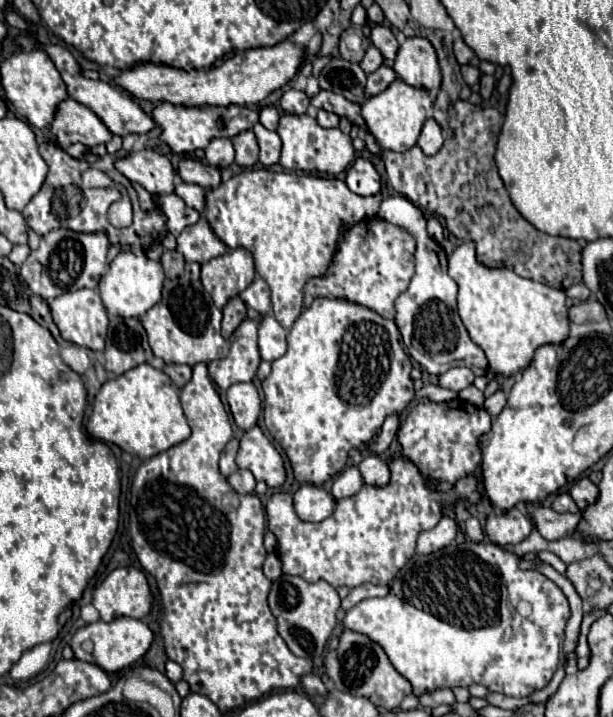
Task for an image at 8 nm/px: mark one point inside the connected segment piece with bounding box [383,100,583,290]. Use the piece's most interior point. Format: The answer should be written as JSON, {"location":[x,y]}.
{"location":[462,176]}

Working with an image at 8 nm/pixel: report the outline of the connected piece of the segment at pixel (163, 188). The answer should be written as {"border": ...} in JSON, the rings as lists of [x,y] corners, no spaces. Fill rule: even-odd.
{"border":[[[151,148],[117,158],[115,168],[131,182],[139,182],[151,194],[167,194],[175,190],[175,170],[171,162]]]}

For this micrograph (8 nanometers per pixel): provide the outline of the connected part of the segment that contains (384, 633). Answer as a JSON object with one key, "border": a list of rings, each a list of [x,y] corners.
{"border":[[[467,540],[463,544],[445,546],[443,550],[437,550],[433,554],[429,554],[429,556],[419,556],[417,554],[417,556],[413,556],[405,564],[405,568],[399,570],[399,574],[391,582],[389,594],[385,598],[367,598],[367,600],[361,600],[355,608],[351,608],[351,610],[345,612],[343,626],[349,628],[349,630],[355,630],[359,634],[369,636],[371,640],[375,640],[387,652],[391,664],[395,664],[395,670],[401,676],[407,676],[407,680],[413,686],[413,694],[417,694],[417,696],[421,696],[425,692],[433,692],[437,688],[453,688],[453,686],[467,688],[471,684],[483,684],[485,688],[489,688],[493,692],[503,692],[503,694],[515,696],[515,698],[529,696],[535,690],[541,690],[543,686],[547,686],[549,680],[551,680],[551,676],[555,674],[557,664],[559,664],[561,642],[563,642],[563,636],[565,636],[565,626],[567,626],[567,620],[569,620],[571,612],[569,612],[569,602],[567,602],[563,590],[557,584],[553,584],[549,578],[545,578],[537,570],[521,570],[517,566],[517,562],[519,562],[519,558],[513,552],[503,550],[501,546],[497,546],[493,542],[471,542],[471,540]]]}

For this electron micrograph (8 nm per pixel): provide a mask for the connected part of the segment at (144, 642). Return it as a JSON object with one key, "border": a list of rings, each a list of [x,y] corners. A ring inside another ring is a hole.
{"border":[[[121,616],[121,618],[115,618],[115,620],[111,620],[111,622],[97,620],[97,622],[85,624],[83,628],[79,628],[79,630],[73,634],[73,638],[71,638],[71,648],[73,648],[73,654],[75,654],[79,660],[93,662],[93,664],[101,666],[105,672],[113,674],[113,672],[131,668],[131,666],[135,664],[135,660],[139,660],[139,658],[149,650],[151,640],[153,640],[153,632],[151,632],[141,620]],[[85,640],[91,640],[91,642],[93,642],[93,652],[91,652],[91,654],[81,648]]]}

